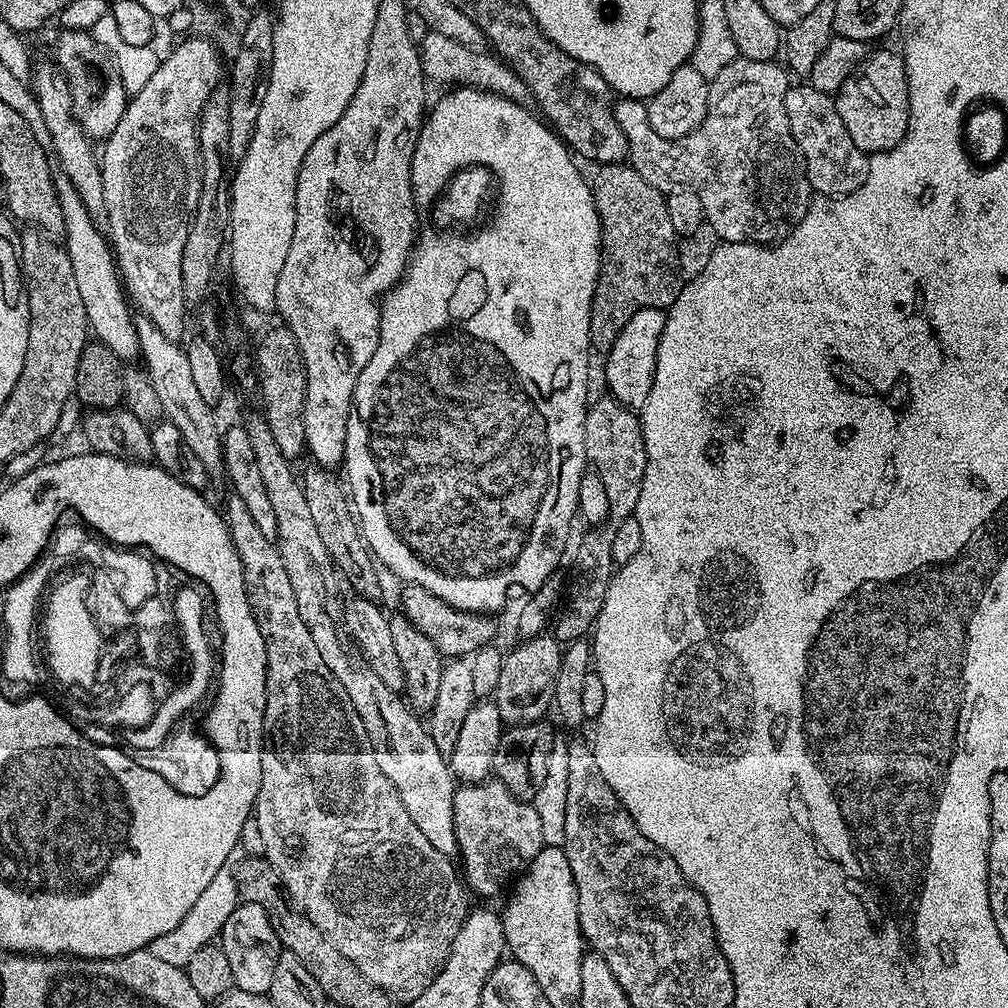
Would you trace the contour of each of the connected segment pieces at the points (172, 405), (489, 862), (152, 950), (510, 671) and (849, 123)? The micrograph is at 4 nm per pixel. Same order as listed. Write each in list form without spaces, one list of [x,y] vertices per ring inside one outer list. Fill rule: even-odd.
[[[137,315],[136,333],[138,334],[138,346],[142,357],[142,367],[148,373],[150,382],[154,382],[154,391],[162,401],[164,420],[167,423],[178,426],[178,431],[182,433],[182,438],[186,438],[186,443],[194,450],[194,455],[206,466],[209,477],[216,478],[222,472],[222,439],[221,425],[216,425],[216,416],[213,405],[202,398],[197,386],[193,381],[190,371],[190,361],[186,358],[184,348],[177,341],[170,340],[150,322],[150,318]]]
[[[497,780],[457,787],[454,824],[465,883],[482,896],[494,896],[505,887],[506,890],[545,847],[535,805],[518,800]]]
[[[237,846],[234,850],[230,850],[230,858],[226,858],[226,862],[222,862],[222,870],[218,870],[218,874],[214,874],[210,886],[206,886],[206,890],[202,890],[198,902],[194,902],[194,906],[190,906],[190,914],[186,914],[186,918],[182,918],[182,922],[178,922],[178,926],[174,926],[174,930],[162,934],[162,938],[154,938],[154,942],[148,945],[146,951],[170,966],[187,969],[190,958],[194,958],[194,954],[198,954],[198,950],[202,950],[219,937],[226,925],[226,918],[230,918],[230,914],[234,914],[237,904],[241,903],[236,875],[238,866],[245,858],[246,852],[243,852],[243,847]]]
[[[555,635],[530,636],[512,653],[503,657],[501,673],[494,693],[498,714],[505,725],[518,725],[543,721],[553,707],[554,682],[558,682],[558,670],[562,655],[562,644]]]
[[[873,51],[863,62],[842,82],[840,91],[835,93],[836,109],[846,122],[846,130],[850,130],[850,138],[854,138],[854,146],[869,154],[879,154],[898,146],[908,129],[908,79],[904,69],[904,58],[899,51]]]

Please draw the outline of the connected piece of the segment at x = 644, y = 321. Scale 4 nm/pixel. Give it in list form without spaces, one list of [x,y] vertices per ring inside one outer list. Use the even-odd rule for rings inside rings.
[[[647,308],[638,310],[626,326],[622,326],[622,334],[614,338],[614,346],[606,354],[608,360],[604,364],[604,380],[608,383],[611,399],[617,400],[626,408],[643,409],[646,398],[650,394],[650,386],[656,373],[658,358],[658,342],[662,338],[662,330],[666,326],[666,312],[663,308]]]

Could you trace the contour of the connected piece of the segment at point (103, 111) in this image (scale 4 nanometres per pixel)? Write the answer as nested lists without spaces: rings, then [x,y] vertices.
[[[64,30],[56,40],[54,63],[66,78],[72,99],[72,113],[82,130],[93,141],[107,140],[114,126],[118,126],[130,99],[130,93],[124,89],[111,55],[97,44],[91,31]]]

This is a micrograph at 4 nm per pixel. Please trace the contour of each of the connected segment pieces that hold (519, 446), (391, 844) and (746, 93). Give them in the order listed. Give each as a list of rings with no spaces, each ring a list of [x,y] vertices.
[[[453,87],[436,105],[427,109],[424,125],[420,128],[420,137],[414,150],[412,159],[412,187],[416,197],[417,205],[432,206],[436,203],[437,197],[444,191],[448,183],[451,182],[452,176],[456,172],[462,171],[468,167],[487,168],[494,177],[495,187],[500,188],[500,209],[496,212],[496,217],[489,222],[485,228],[480,228],[477,232],[472,232],[469,236],[455,236],[452,230],[433,230],[417,239],[413,249],[412,257],[408,259],[408,267],[404,270],[404,275],[400,281],[394,285],[392,291],[383,297],[380,306],[380,341],[378,350],[374,350],[374,358],[366,362],[362,374],[358,374],[358,382],[354,386],[354,398],[352,399],[352,409],[350,418],[346,426],[346,450],[344,451],[343,471],[348,471],[348,480],[346,479],[346,488],[350,493],[350,504],[354,509],[354,515],[360,525],[364,542],[368,546],[369,552],[381,565],[384,564],[400,579],[404,584],[417,584],[426,586],[430,594],[438,594],[442,602],[450,602],[463,612],[483,612],[485,614],[496,614],[496,611],[503,606],[508,600],[508,591],[511,588],[528,588],[534,590],[550,578],[550,574],[557,571],[560,567],[560,561],[565,559],[566,552],[564,547],[568,544],[568,535],[572,532],[572,519],[576,520],[579,506],[579,482],[580,477],[586,472],[586,457],[584,454],[584,423],[586,414],[590,407],[590,395],[588,396],[588,352],[590,353],[590,310],[592,309],[592,299],[594,290],[598,282],[600,273],[600,219],[596,203],[592,197],[592,185],[580,173],[581,165],[574,159],[573,153],[567,144],[556,135],[555,131],[535,111],[527,112],[529,109],[523,104],[515,104],[512,100],[502,98],[493,92],[483,92],[481,88],[461,88]]]
[[[235,494],[229,495],[229,500],[225,502],[224,508],[222,504],[222,515],[224,524],[228,527],[228,533],[232,539],[234,550],[238,554],[238,562],[242,562],[242,574],[244,575],[244,585],[246,586],[246,594],[248,600],[252,603],[252,612],[256,616],[258,626],[262,630],[262,638],[266,646],[266,682],[264,683],[264,739],[262,741],[262,782],[258,790],[258,798],[254,809],[254,824],[256,820],[256,832],[264,839],[264,849],[262,855],[265,860],[270,861],[276,872],[280,876],[280,883],[283,891],[286,893],[289,901],[295,907],[303,912],[306,918],[310,918],[310,922],[314,922],[314,926],[318,926],[318,930],[322,930],[326,934],[326,938],[330,938],[330,942],[334,942],[334,946],[338,946],[338,950],[342,950],[342,954],[346,958],[350,958],[350,962],[354,962],[354,966],[358,970],[362,970],[362,974],[366,974],[366,978],[370,978],[370,982],[374,982],[376,988],[381,988],[387,992],[389,996],[397,1001],[405,1000],[411,1002],[418,998],[418,994],[422,994],[422,990],[426,990],[426,986],[430,986],[434,982],[434,978],[440,973],[440,968],[448,961],[448,955],[452,949],[454,938],[458,938],[458,930],[462,930],[462,922],[466,915],[466,907],[464,908],[464,892],[465,885],[462,883],[461,877],[458,875],[458,868],[453,861],[447,856],[438,854],[438,850],[434,850],[434,846],[430,846],[426,834],[422,834],[422,830],[418,830],[418,826],[414,826],[414,822],[410,819],[410,814],[406,814],[406,806],[402,806],[402,798],[398,798],[398,790],[394,790],[394,786],[390,782],[390,778],[386,778],[386,774],[382,774],[382,766],[378,766],[378,758],[374,758],[374,750],[370,746],[370,738],[366,734],[366,726],[362,726],[362,718],[358,718],[358,710],[354,710],[354,702],[350,702],[350,694],[346,694],[346,690],[342,690],[342,682],[338,682],[338,678],[334,678],[334,674],[330,674],[330,666],[326,666],[326,662],[322,662],[322,653],[319,652],[318,646],[314,646],[314,638],[310,638],[310,630],[306,630],[306,622],[302,622],[302,614],[298,614],[298,602],[294,598],[294,590],[290,587],[290,578],[286,574],[286,566],[282,566],[282,558],[280,551],[276,549],[275,543],[266,538],[266,534],[262,534],[262,529],[254,523],[254,517],[250,515],[250,510],[246,510],[246,506],[242,503],[242,498],[238,498]]]
[[[738,58],[730,62],[730,66],[726,66],[726,70],[722,70],[722,74],[709,83],[708,113],[704,121],[693,132],[677,140],[662,138],[662,134],[650,126],[648,106],[643,99],[620,98],[612,109],[622,134],[626,134],[627,159],[632,168],[638,170],[638,174],[642,174],[642,178],[646,178],[646,182],[655,188],[668,190],[679,186],[696,192],[704,207],[707,227],[712,227],[726,244],[775,245],[802,222],[814,204],[804,159],[786,118],[784,99],[790,87],[789,73],[778,65],[776,60]]]

